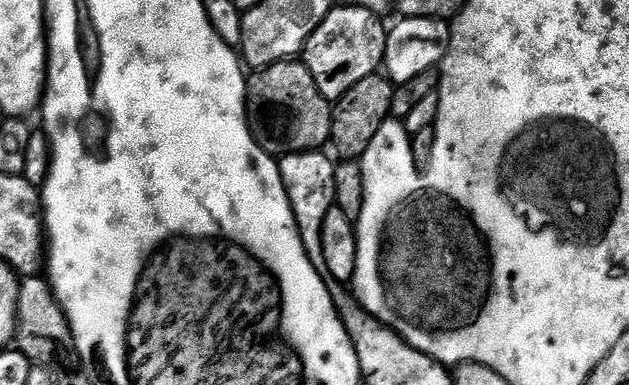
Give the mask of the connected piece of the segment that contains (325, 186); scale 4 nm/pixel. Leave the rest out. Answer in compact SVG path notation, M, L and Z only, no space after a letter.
M310 150L300 154L285 154L278 159L281 180L285 184L285 192L289 196L289 204L293 208L293 216L303 241L303 247L311 258L311 262L320 272L327 269L323 255L321 228L325 225L325 216L329 216L329 212L336 205L336 163L331 162L332 155L328 154L327 152Z

